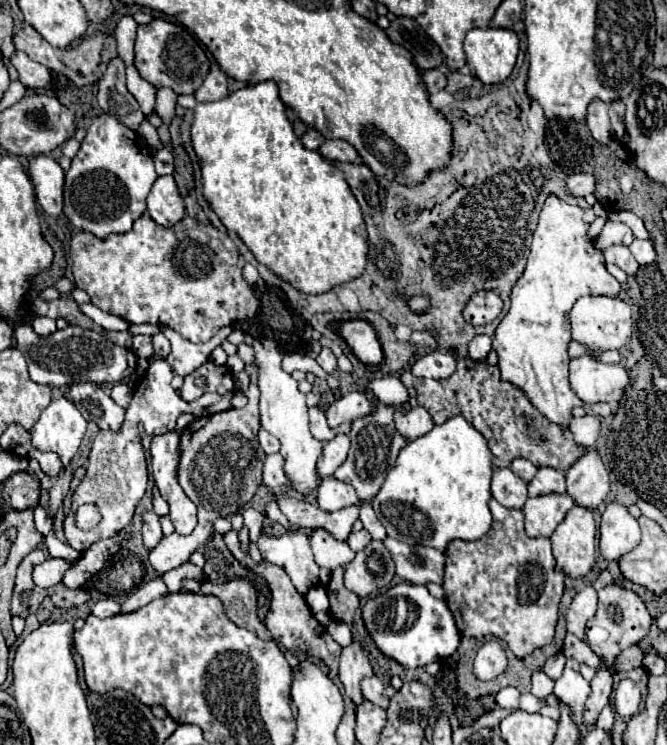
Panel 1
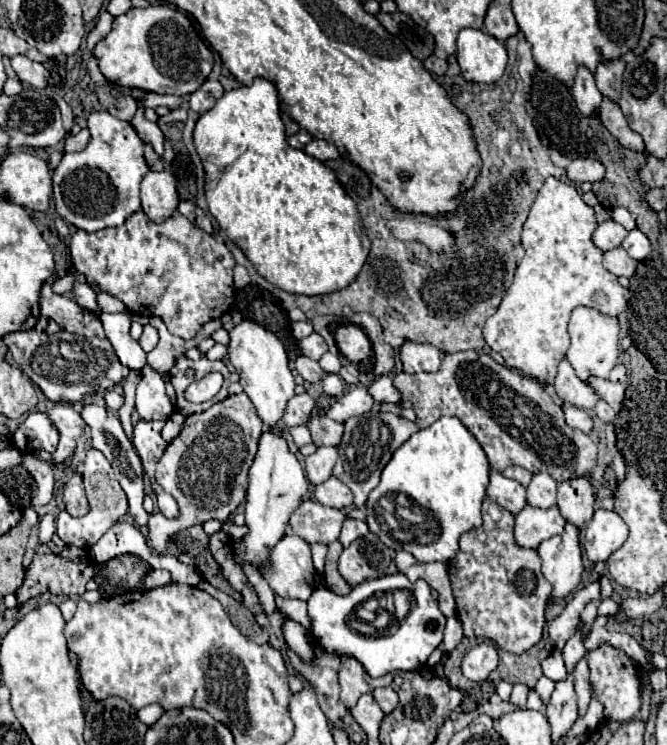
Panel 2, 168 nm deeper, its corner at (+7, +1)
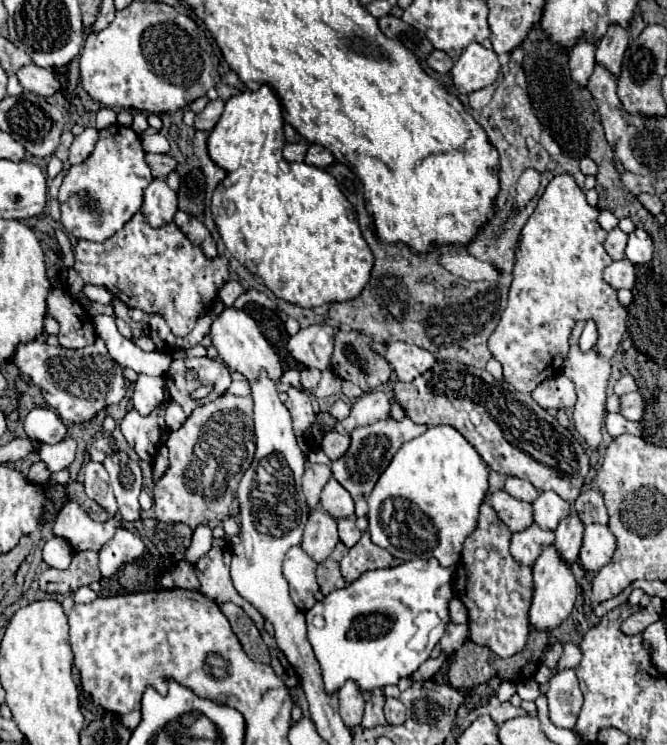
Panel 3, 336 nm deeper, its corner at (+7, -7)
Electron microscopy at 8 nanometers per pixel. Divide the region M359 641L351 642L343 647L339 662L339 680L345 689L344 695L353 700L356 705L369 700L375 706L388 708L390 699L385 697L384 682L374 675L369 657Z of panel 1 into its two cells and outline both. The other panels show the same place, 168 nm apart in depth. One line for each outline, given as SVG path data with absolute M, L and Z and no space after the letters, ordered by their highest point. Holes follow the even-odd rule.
M359 641L351 642L350 646L343 647L339 662L339 680L345 689L344 695L353 700L356 705L363 702L360 683L364 678L374 675L369 657L361 647Z
M376 675L364 678L360 683L360 690L364 700L369 700L375 706L383 709L388 708L390 702L390 699L385 697L385 689L384 682Z

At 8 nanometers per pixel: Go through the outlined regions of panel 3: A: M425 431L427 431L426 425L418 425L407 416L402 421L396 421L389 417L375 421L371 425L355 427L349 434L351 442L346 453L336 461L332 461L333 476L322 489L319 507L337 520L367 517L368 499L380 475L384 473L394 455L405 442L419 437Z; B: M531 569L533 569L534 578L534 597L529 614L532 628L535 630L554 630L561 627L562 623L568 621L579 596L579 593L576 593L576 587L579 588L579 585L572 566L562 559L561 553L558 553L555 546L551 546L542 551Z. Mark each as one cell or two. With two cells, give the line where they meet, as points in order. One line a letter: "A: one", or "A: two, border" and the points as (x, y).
A: two, border (333, 475), (333, 478), (351, 497), (354, 503), (354, 516)
B: one

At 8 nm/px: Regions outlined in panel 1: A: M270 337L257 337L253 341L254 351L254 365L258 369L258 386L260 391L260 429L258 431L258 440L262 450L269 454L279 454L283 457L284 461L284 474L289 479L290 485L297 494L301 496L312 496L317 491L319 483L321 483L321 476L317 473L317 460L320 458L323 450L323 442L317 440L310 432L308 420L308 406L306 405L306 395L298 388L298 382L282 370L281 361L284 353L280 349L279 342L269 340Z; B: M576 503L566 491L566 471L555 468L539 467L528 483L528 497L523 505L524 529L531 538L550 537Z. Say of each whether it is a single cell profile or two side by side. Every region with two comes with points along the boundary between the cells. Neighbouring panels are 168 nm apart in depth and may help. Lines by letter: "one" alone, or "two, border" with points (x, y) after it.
A: two, border (260, 427), (266, 429), (278, 441), (278, 453)
B: two, border (565, 491), (543, 493), (528, 497)

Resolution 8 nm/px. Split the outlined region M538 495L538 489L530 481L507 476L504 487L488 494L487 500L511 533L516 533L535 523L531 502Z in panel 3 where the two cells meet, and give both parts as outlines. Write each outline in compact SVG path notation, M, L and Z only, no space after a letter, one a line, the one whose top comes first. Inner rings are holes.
M507 476L503 487L512 497L522 501L533 502L537 499L539 492L530 481L520 477Z
M503 488L499 491L494 491L492 494L488 494L487 500L494 511L496 511L498 518L508 526L511 533L523 531L523 529L535 523L531 502L512 497Z

